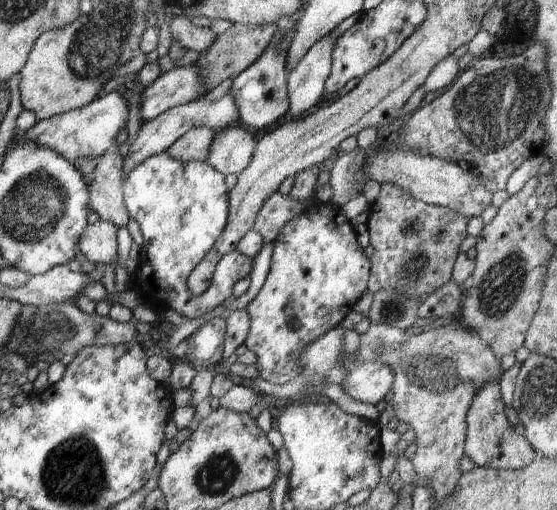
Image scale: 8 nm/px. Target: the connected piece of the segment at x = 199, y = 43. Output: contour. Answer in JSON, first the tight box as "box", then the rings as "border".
{"box":[170,17,218,54],"border":[[[174,17],[170,24],[170,31],[172,42],[180,42],[187,51],[199,52],[199,54],[210,50],[210,44],[218,36],[210,27],[196,27],[184,17]]]}

